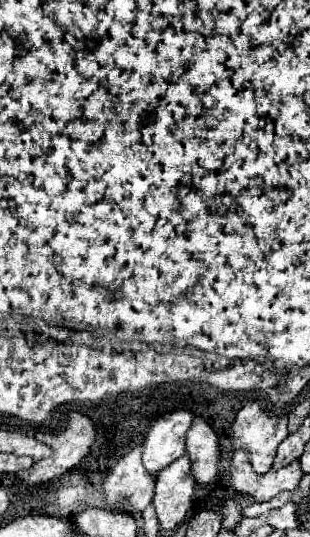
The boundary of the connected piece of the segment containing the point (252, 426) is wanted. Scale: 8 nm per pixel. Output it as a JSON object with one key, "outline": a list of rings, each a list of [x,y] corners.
{"outline":[[[254,400],[236,414],[232,424],[234,450],[246,448],[256,472],[268,472],[278,444],[288,436],[288,416],[268,416]]]}

